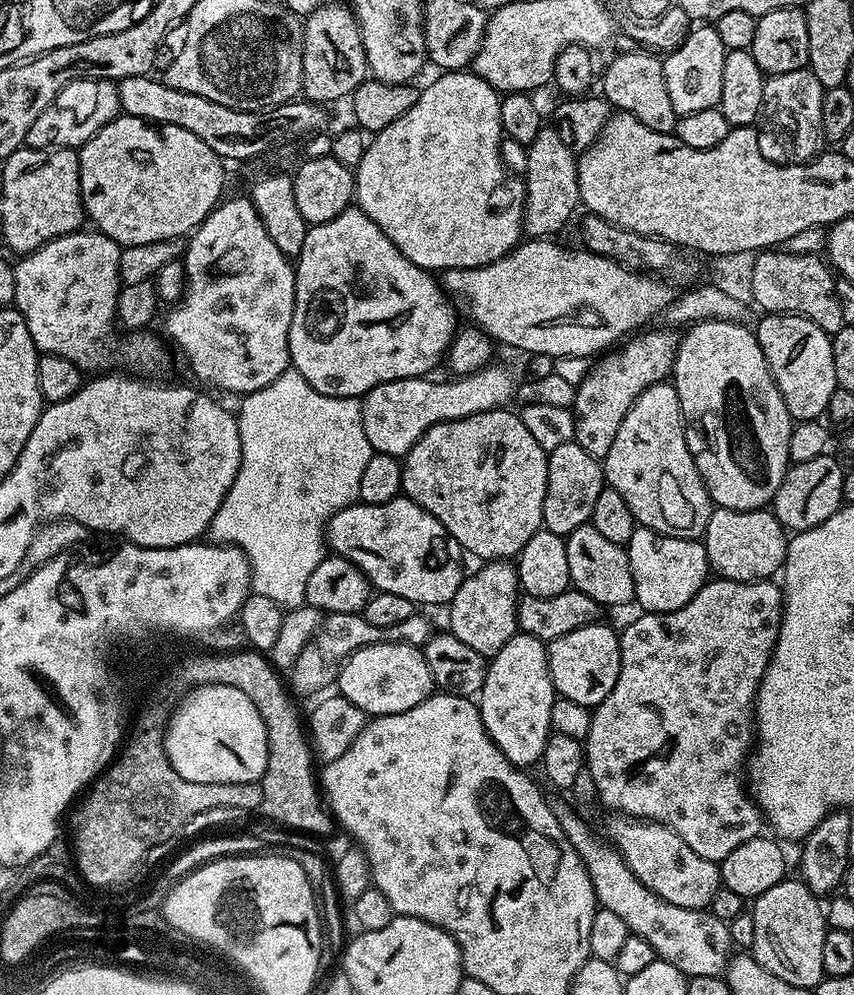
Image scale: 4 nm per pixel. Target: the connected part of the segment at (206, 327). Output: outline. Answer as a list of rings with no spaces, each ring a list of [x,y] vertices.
[[[236,196],[233,200],[225,199],[216,205],[212,212],[200,224],[195,232],[191,233],[187,241],[185,250],[182,255],[184,261],[184,294],[182,302],[177,303],[168,312],[168,317],[164,320],[163,335],[176,348],[180,348],[182,355],[188,359],[188,368],[201,380],[199,383],[213,384],[216,388],[221,388],[224,392],[240,392],[247,394],[254,390],[262,390],[262,386],[270,386],[274,378],[278,378],[283,372],[289,371],[290,368],[290,350],[288,349],[288,339],[290,338],[290,322],[294,318],[294,302],[296,301],[296,270],[290,263],[289,257],[274,246],[274,238],[266,230],[262,218],[256,213],[255,206],[252,205],[251,199]]]

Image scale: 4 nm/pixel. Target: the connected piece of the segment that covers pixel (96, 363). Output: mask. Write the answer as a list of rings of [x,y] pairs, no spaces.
[[[88,231],[54,238],[15,261],[14,307],[22,314],[26,330],[30,330],[37,353],[70,358],[74,366],[88,374],[115,369],[112,367],[123,360],[132,367],[129,369],[137,373],[152,374],[148,372],[158,371],[164,360],[165,341],[159,335],[147,336],[149,333],[144,330],[125,335],[124,344],[116,341],[116,303],[122,287],[119,274],[122,248],[105,232]]]

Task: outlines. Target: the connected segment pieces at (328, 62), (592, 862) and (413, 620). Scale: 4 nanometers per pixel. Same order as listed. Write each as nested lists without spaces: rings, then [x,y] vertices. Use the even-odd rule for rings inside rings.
[[[326,2],[320,8],[315,8],[308,13],[303,21],[304,26],[304,57],[302,58],[302,70],[304,71],[303,99],[313,104],[331,105],[331,100],[340,100],[351,97],[354,91],[369,75],[368,59],[360,33],[360,23],[347,3],[332,4]]]
[[[563,811],[559,813],[559,817],[564,837],[572,843],[574,850],[580,855],[580,861],[584,863],[584,869],[588,872],[590,882],[596,891],[599,907],[614,910],[614,914],[618,914],[618,918],[622,918],[622,922],[626,922],[631,935],[646,938],[646,942],[650,942],[650,946],[654,946],[659,959],[678,966],[678,970],[682,970],[685,976],[689,978],[694,976],[719,976],[727,969],[728,961],[734,952],[734,945],[725,921],[713,916],[711,911],[674,906],[670,902],[658,898],[658,894],[654,894],[649,888],[642,886],[642,882],[638,882],[638,878],[630,870],[630,866],[626,866],[626,862],[622,859],[620,853],[612,847],[607,839],[601,838],[599,840],[592,833],[591,826],[582,817],[575,816],[572,812]]]
[[[359,612],[327,613],[321,619],[320,629],[316,631],[316,638],[308,643],[306,650],[302,650],[298,662],[294,662],[294,666],[290,670],[291,691],[296,694],[301,692],[304,696],[312,696],[315,692],[320,691],[323,693],[335,685],[336,677],[340,674],[340,668],[351,652],[357,652],[371,644],[382,643],[409,644],[415,648],[423,649],[424,644],[433,636],[433,633],[434,627],[432,627],[431,622],[420,614],[413,614],[410,618],[397,622],[394,626],[379,628],[373,626],[371,622],[366,622],[366,618]],[[323,688],[328,689],[323,690]]]

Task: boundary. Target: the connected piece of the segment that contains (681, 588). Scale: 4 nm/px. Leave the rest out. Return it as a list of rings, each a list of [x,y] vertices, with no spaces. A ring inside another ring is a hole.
[[[638,526],[634,534],[630,534],[630,542],[626,547],[630,570],[634,574],[635,603],[641,604],[644,612],[678,610],[686,606],[710,579],[708,555],[699,539],[661,536],[654,530]]]

